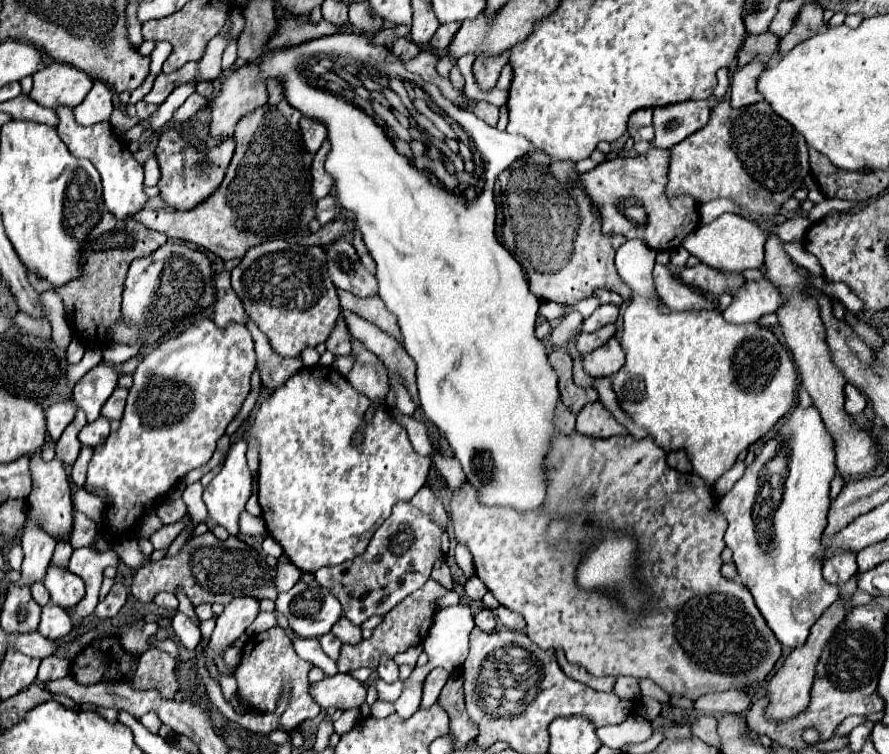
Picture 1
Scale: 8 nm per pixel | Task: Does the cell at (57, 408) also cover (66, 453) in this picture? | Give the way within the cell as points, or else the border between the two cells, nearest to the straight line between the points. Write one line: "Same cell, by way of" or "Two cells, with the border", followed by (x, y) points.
Two cells, with the border (54, 443), (58, 441), (64, 429), (74, 420), (79, 408)

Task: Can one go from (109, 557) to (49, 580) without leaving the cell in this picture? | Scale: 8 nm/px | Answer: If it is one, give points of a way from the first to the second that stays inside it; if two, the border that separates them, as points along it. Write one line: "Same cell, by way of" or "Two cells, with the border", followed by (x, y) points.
Two cells, with the border (67, 610), (74, 610), (78, 603), (84, 600), (84, 595), (86, 594), (85, 583), (82, 577), (68, 570)

